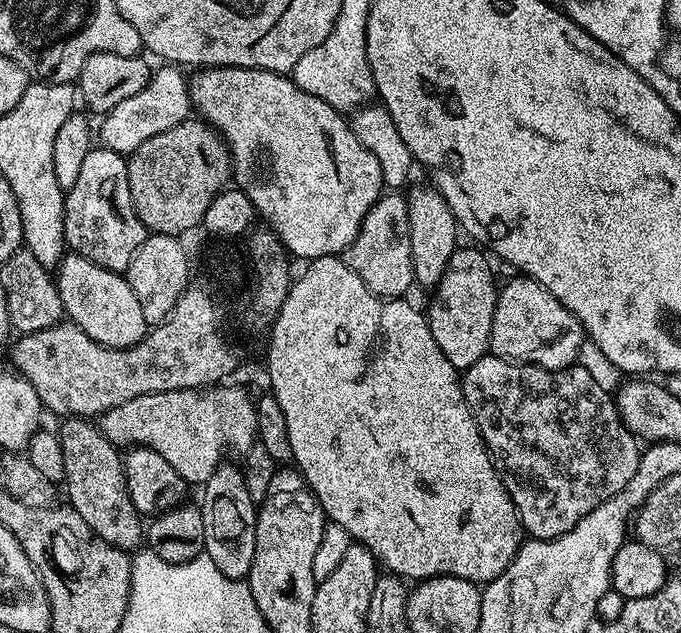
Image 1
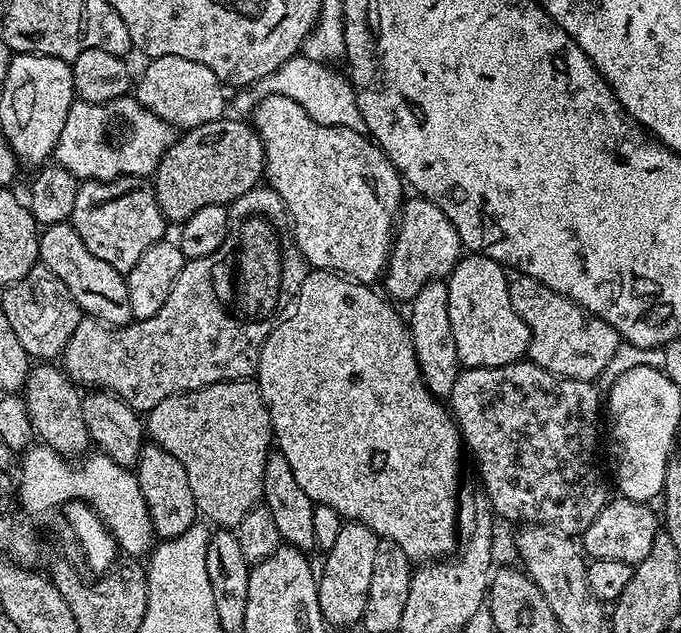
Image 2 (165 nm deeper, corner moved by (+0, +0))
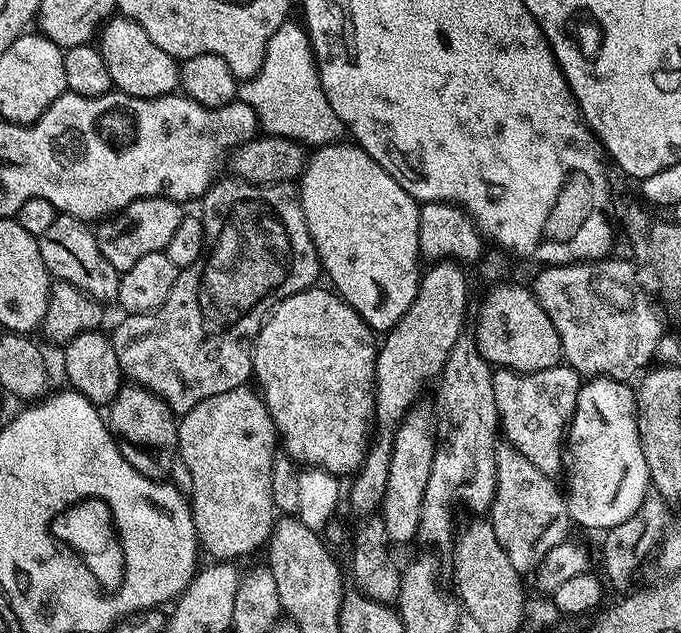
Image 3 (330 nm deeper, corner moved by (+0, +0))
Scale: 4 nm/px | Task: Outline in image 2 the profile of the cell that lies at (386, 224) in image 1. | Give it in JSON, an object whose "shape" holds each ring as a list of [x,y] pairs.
{"shape":[[[423,198],[412,199],[416,200],[405,199],[398,213],[392,251],[388,253],[388,267],[382,277],[383,291],[393,301],[411,302],[422,286],[431,280],[448,277],[462,255],[458,230],[454,230],[450,218],[446,218],[434,202]]]}

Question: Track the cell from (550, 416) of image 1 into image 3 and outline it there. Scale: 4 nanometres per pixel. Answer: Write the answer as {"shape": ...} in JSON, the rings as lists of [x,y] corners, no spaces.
{"shape":[[[567,366],[537,372],[496,370],[492,373],[494,402],[500,415],[499,431],[503,439],[550,477],[555,477],[556,471],[562,468],[562,449],[581,383],[580,373]]]}

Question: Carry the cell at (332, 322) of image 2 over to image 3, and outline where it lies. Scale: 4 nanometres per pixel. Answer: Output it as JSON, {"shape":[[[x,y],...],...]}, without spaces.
{"shape":[[[320,287],[305,288],[272,309],[252,345],[252,371],[255,383],[260,383],[259,395],[272,415],[283,451],[285,448],[300,466],[321,468],[337,478],[348,478],[359,473],[374,436],[378,340],[342,297]]]}

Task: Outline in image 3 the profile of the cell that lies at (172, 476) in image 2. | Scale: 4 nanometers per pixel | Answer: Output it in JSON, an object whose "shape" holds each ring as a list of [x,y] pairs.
{"shape":[[[125,383],[111,404],[107,405],[106,423],[122,458],[126,458],[134,470],[151,480],[163,481],[171,477],[168,475],[172,467],[177,467],[180,451],[176,429],[178,416],[161,396],[154,395],[149,388],[142,388],[138,384]]]}

